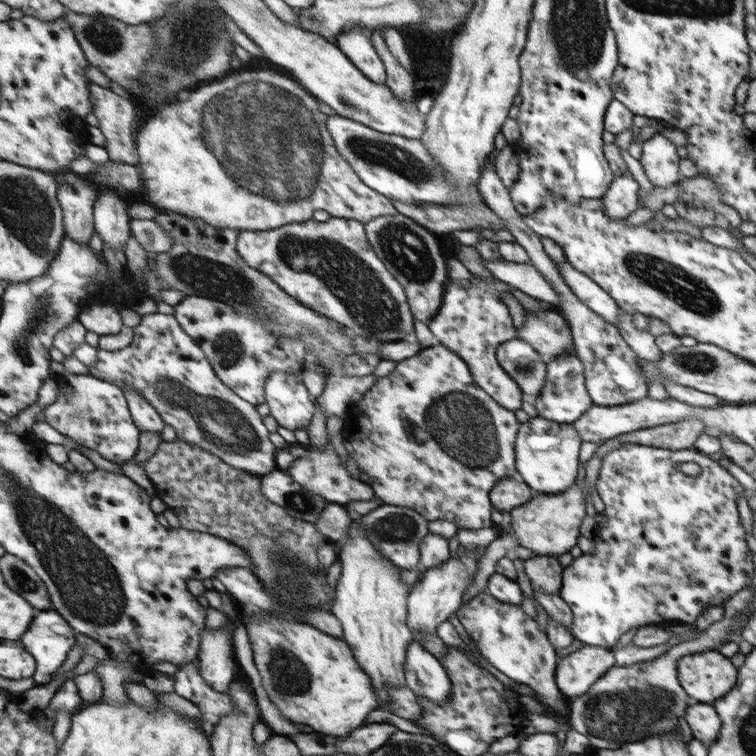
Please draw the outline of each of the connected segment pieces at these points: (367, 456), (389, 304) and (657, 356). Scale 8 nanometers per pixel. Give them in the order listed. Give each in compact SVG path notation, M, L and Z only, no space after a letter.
M434 343L427 349L420 350L414 356L398 362L392 372L374 382L370 390L364 393L362 401L359 401L351 408L350 414L349 420L352 422L352 428L356 428L356 430L349 433L348 428L346 428L344 431L346 450L348 454L353 455L360 471L364 471L371 477L372 482L370 482L370 485L372 490L374 490L375 496L382 500L383 504L411 508L429 521L446 519L455 523L458 529L468 527L471 530L477 530L478 528L492 527L493 521L490 518L490 514L494 510L492 490L500 480L517 477L514 456L516 456L518 428L521 428L520 422L516 420L514 412L499 406L486 393L485 389L476 383L473 379L473 374L470 372L469 365L456 352L452 352L446 346Z
M338 217L325 222L313 219L298 221L267 231L240 230L239 251L248 263L268 273L286 292L301 300L302 304L344 324L351 334L382 343L404 340L406 336L414 334L414 318L408 306L405 287L378 258L370 242L366 240L366 231L362 221Z
M622 308L620 309L620 328L619 333L628 346L641 360L648 360L648 362L660 362L662 360L663 352L658 348L655 343L655 336L649 331L638 330L633 325L633 316L626 313Z

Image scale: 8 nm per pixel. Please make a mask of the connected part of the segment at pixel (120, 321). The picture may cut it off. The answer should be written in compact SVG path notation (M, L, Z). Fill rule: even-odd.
M96 304L82 313L81 321L90 331L101 335L120 334L124 330L124 318L114 304Z

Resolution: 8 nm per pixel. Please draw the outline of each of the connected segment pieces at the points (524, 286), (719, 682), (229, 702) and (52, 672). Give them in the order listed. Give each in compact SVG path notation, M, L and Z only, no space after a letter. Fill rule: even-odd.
M504 259L486 260L486 268L494 277L514 289L525 292L543 305L555 308L562 299L556 289L544 279L542 273L531 263L518 264Z
M718 651L686 655L677 662L679 684L698 703L713 703L735 688L740 671Z
M192 661L179 667L177 671L176 692L189 699L202 708L206 714L218 714L218 716L230 715L236 709L236 702L232 695L220 692L202 676L199 661Z
M41 611L30 630L22 636L24 645L38 660L36 685L48 685L62 671L77 645L76 629L60 612Z

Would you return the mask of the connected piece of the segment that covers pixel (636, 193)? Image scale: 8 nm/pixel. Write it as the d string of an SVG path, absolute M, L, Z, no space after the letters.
M630 174L617 177L603 197L604 212L612 219L626 219L629 214L639 210L640 193L638 182Z

